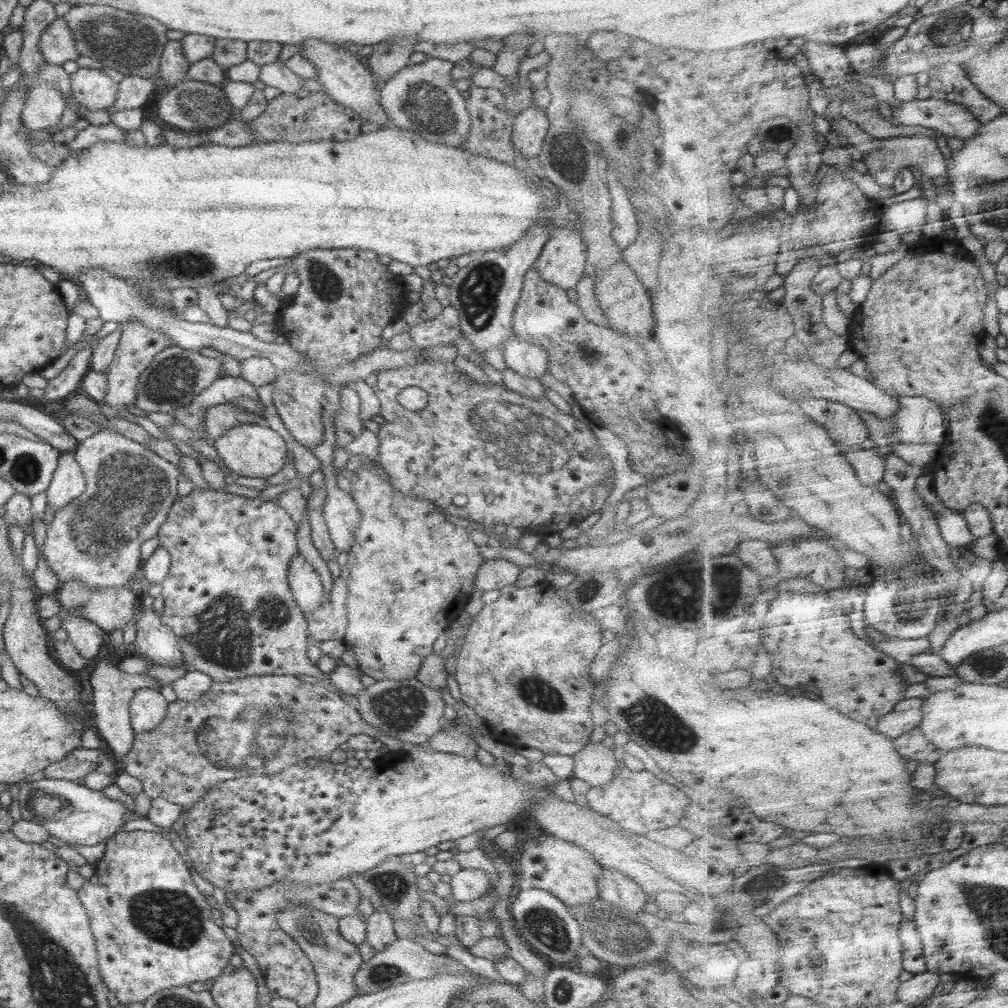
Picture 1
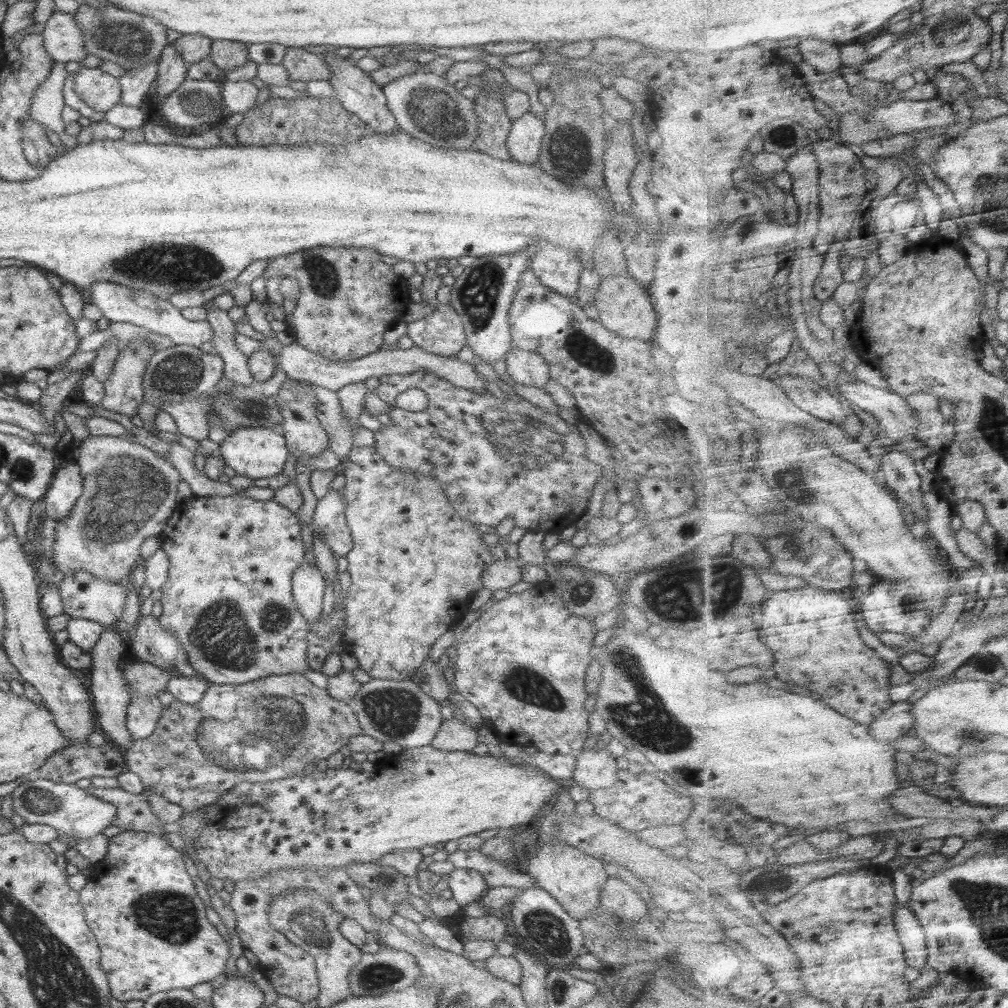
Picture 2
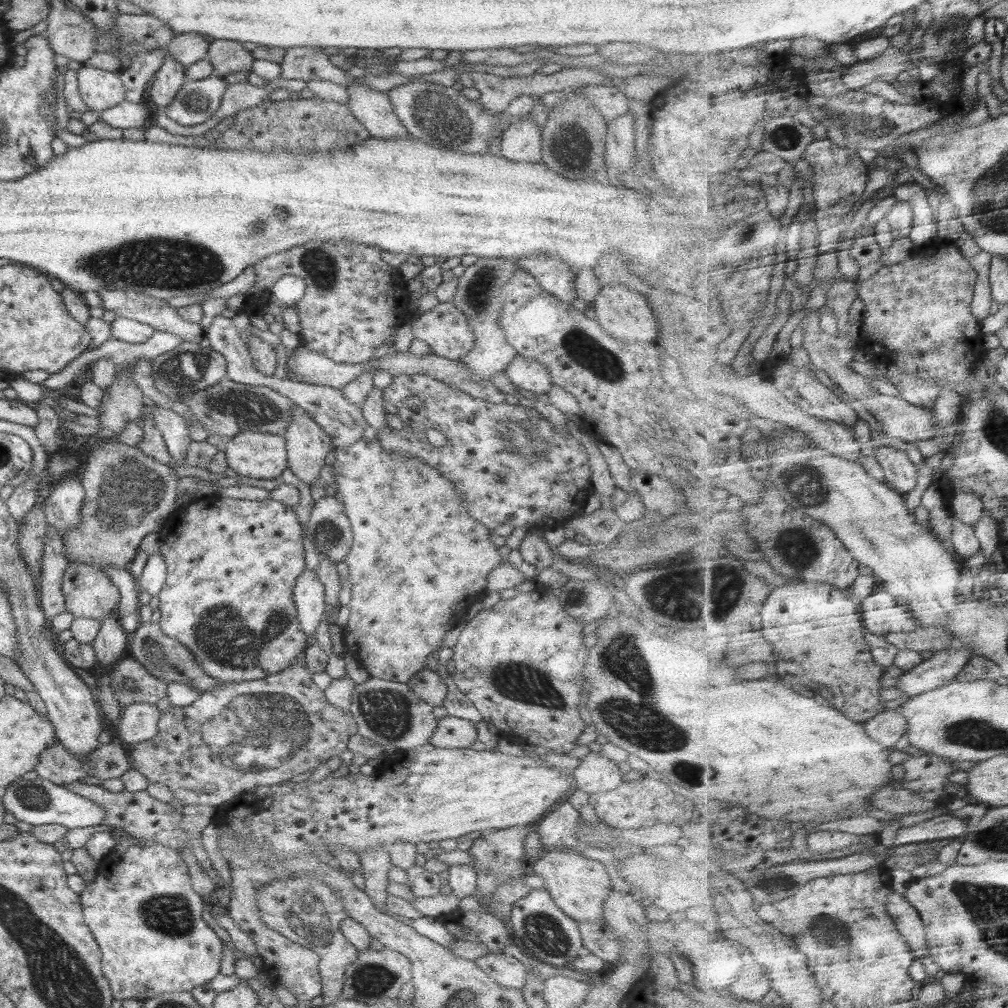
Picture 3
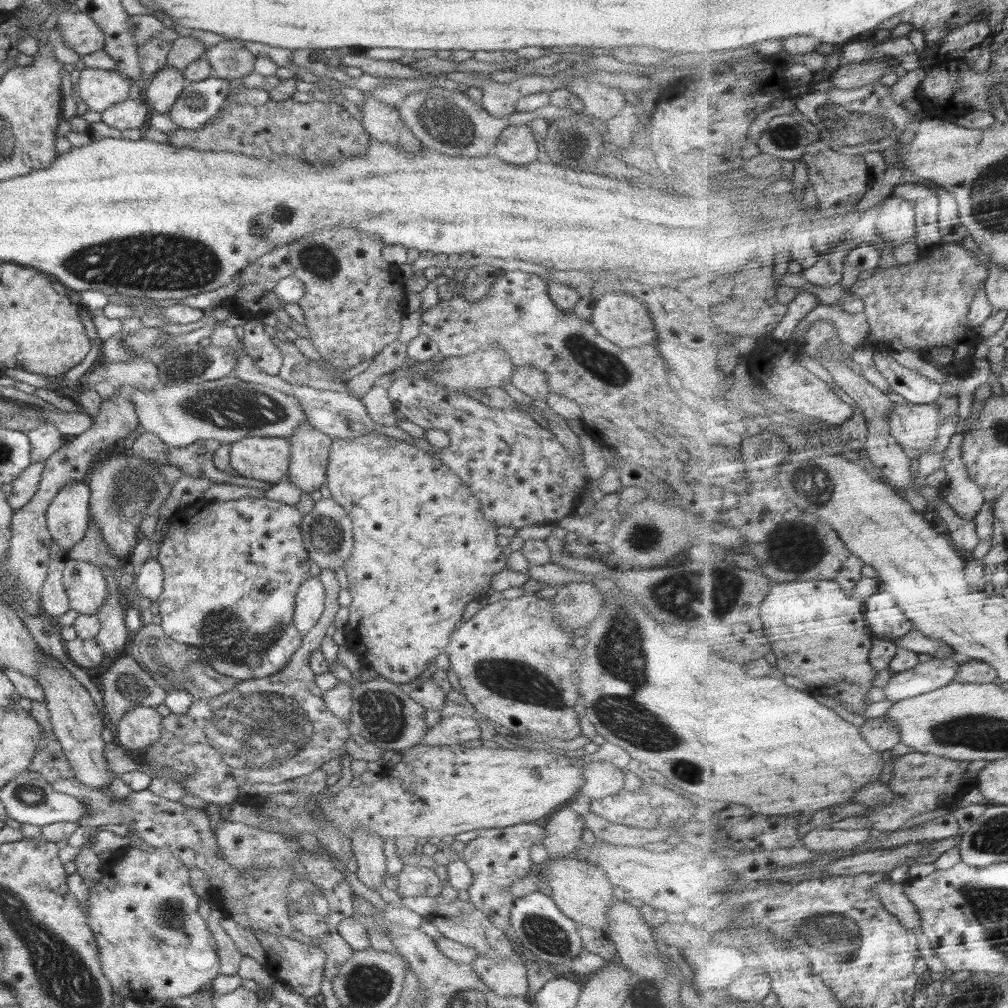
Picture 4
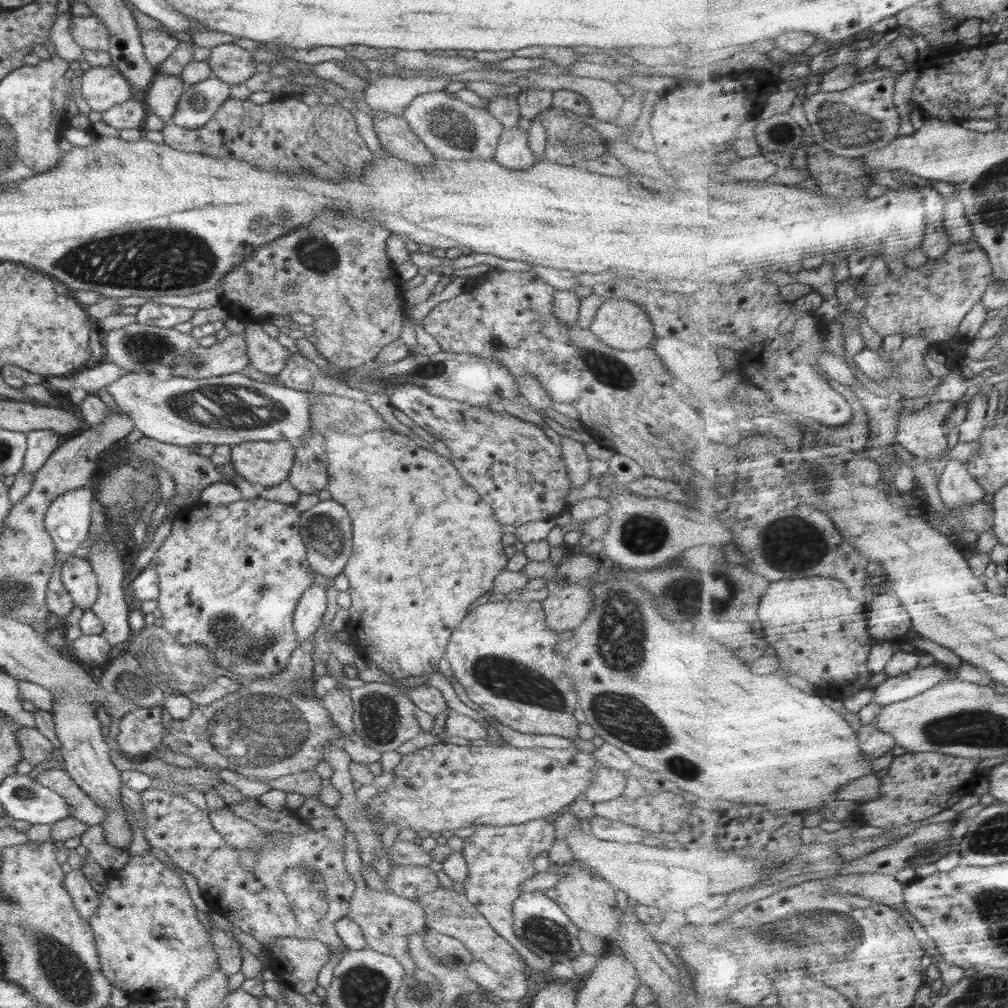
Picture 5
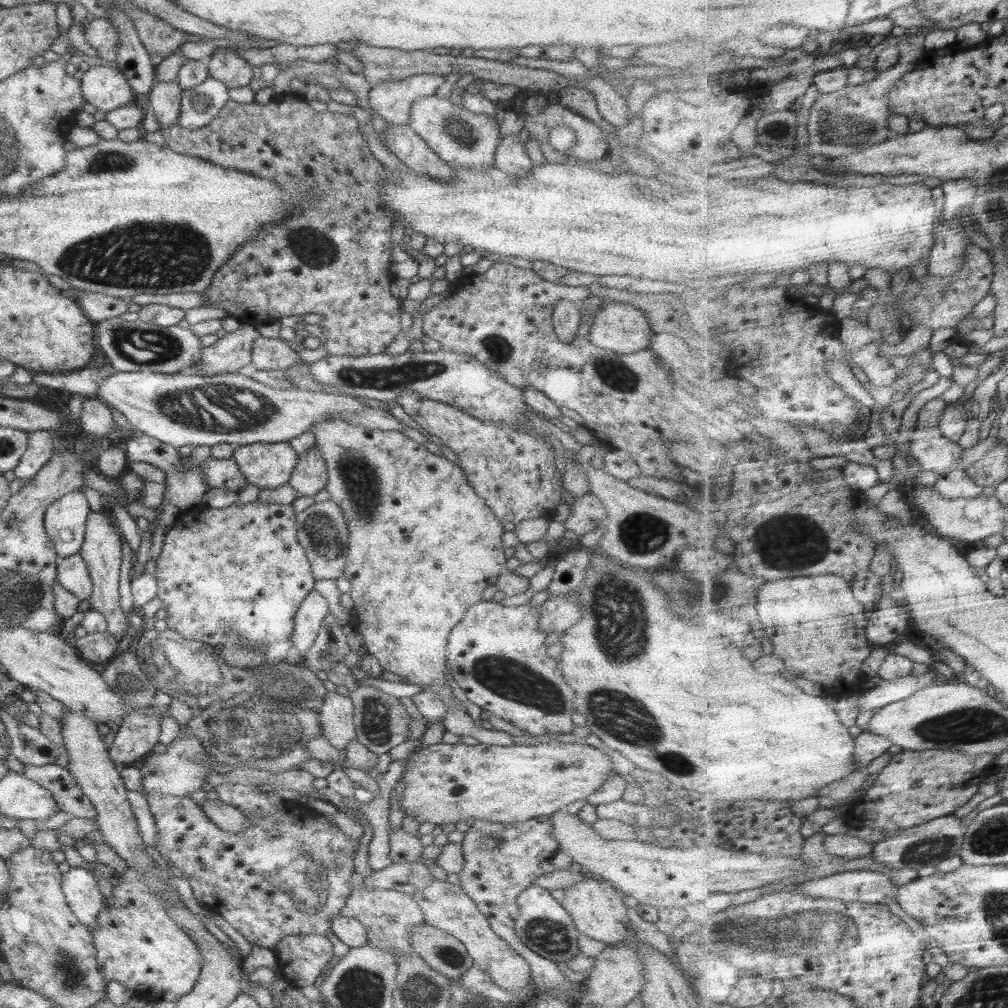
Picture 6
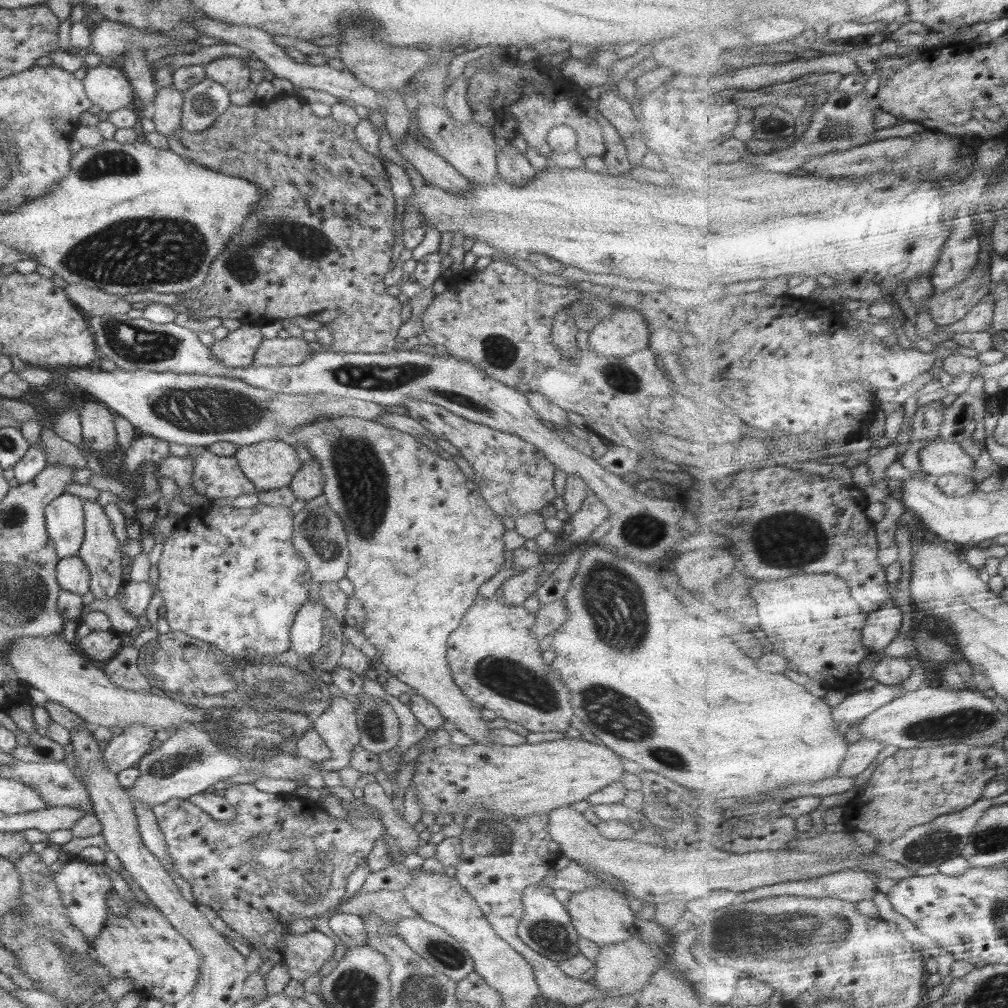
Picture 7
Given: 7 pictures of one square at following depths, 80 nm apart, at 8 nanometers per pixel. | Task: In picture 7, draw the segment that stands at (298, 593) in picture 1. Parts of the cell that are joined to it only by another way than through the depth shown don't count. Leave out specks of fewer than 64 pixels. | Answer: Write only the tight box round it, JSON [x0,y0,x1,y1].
[290,598,323,658]

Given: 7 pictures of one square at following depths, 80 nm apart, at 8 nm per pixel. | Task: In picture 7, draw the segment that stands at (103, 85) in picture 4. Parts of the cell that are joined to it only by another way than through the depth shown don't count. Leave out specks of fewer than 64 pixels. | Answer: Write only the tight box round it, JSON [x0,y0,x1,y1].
[82,64,134,112]

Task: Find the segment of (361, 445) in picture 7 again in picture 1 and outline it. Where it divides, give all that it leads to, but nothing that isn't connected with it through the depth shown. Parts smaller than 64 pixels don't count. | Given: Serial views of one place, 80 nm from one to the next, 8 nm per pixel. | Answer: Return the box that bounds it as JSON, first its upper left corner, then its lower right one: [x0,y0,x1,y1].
[343,456,486,681]

